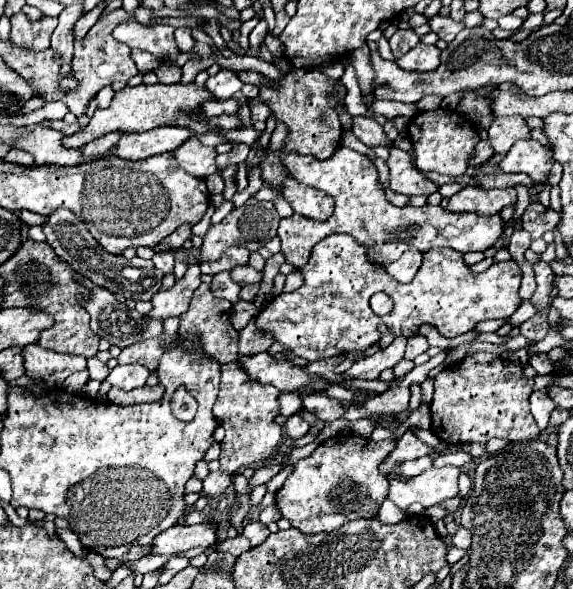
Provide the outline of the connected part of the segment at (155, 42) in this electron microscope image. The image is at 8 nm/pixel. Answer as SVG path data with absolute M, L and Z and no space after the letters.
M129 18L129 22L125 22L113 30L113 36L119 42L125 42L127 46L141 48L161 60L181 54L175 48L171 26L149 26L147 28L147 26L139 24L135 18Z

